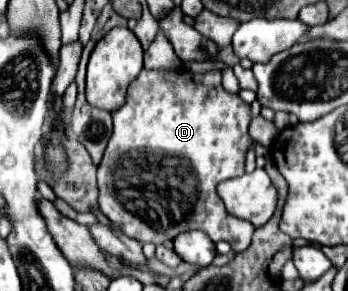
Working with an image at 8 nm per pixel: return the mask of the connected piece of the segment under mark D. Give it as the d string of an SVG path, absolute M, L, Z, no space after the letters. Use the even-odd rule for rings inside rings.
M189 70L141 72L129 84L125 104L113 114L115 130L97 170L101 212L141 244L151 242L159 246L181 232L203 230L213 242L225 240L235 252L245 250L255 228L249 222L229 216L215 188L223 180L245 174L245 154L253 146L253 138L247 132L249 122L251 106L239 94L229 94L221 86L221 70L205 74L193 74Z

